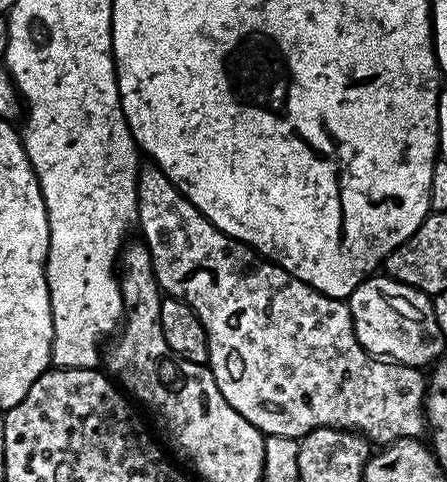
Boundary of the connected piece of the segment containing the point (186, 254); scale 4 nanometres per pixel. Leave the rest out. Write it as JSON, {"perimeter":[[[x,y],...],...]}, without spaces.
{"perimeter":[[[143,166],[139,170],[139,219],[137,228],[143,231],[141,236],[142,243],[147,245],[153,270],[155,271],[155,281],[159,283],[160,289],[167,296],[177,298],[185,302],[201,318],[205,326],[205,334],[209,338],[209,367],[225,402],[245,418],[257,430],[262,432],[264,437],[269,436],[290,436],[292,438],[302,438],[318,428],[345,428],[348,432],[358,432],[359,435],[367,437],[368,441],[375,446],[386,446],[395,440],[409,440],[419,438],[425,432],[425,397],[427,395],[427,380],[422,371],[410,368],[407,364],[396,364],[388,362],[386,359],[370,356],[364,348],[357,342],[357,334],[353,330],[353,318],[351,317],[351,305],[347,300],[334,300],[293,278],[281,266],[277,266],[266,256],[260,256],[255,249],[247,244],[242,244],[239,240],[234,240],[227,236],[193,202],[189,202],[184,196],[176,190],[173,182],[154,166]]]}

